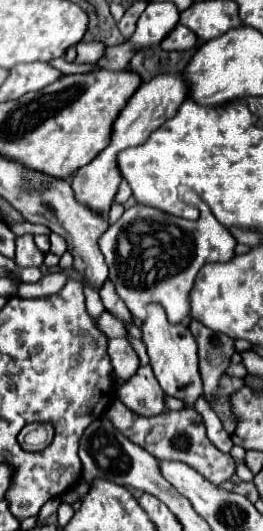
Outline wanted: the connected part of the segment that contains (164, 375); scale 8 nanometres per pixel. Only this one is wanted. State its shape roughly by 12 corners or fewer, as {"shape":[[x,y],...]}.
{"shape":[[150,303],[140,329],[166,395],[202,393],[196,339]]}

